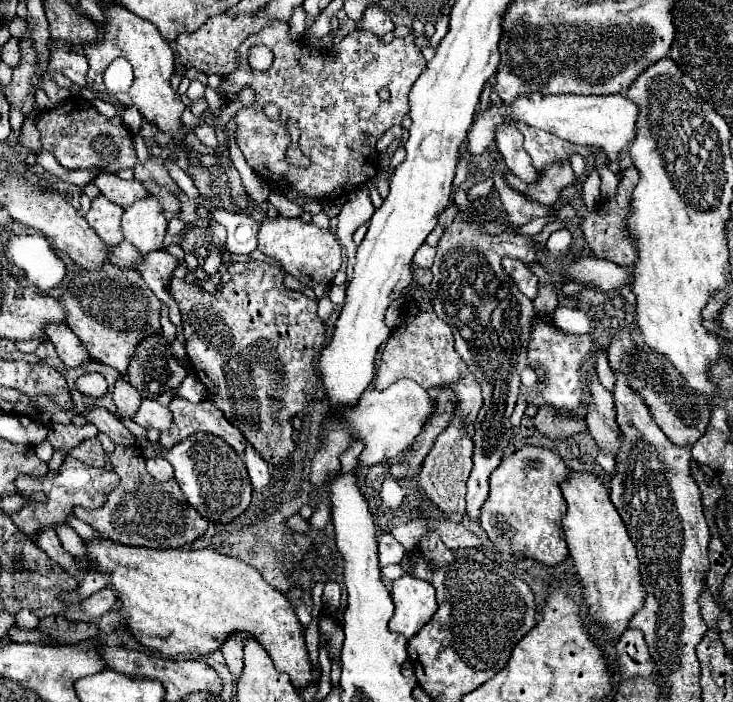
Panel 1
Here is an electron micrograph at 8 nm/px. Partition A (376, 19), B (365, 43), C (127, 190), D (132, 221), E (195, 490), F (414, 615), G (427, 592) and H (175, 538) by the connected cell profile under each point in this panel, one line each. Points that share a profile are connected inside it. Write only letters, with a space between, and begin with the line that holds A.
A
B
C
D
E
F G
H

